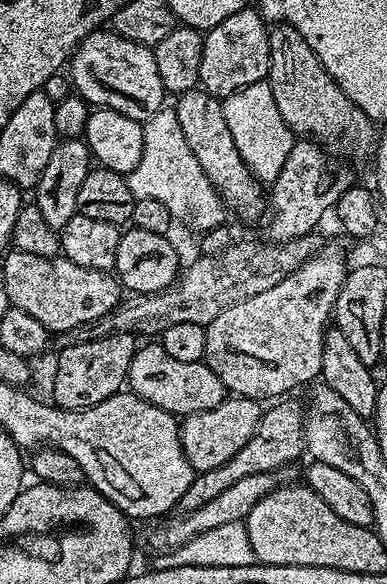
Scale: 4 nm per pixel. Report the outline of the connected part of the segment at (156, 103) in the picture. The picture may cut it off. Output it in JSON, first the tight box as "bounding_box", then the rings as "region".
{"bounding_box":[67,28,167,124],"region":[[[111,28],[93,30],[77,45],[68,63],[67,74],[72,89],[90,107],[114,110],[142,124],[166,105],[167,91],[163,88],[163,80],[159,80],[159,68],[152,49],[119,36]]]}

